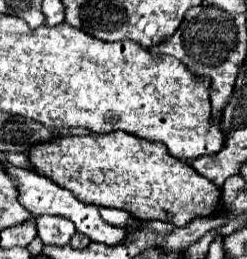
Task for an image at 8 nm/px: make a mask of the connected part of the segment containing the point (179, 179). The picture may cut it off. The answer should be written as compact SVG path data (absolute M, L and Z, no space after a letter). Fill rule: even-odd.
M110 132L110 134L88 134L88 136L58 136L58 142L42 142L42 146L34 146L34 150L30 150L28 154L30 158L30 164L32 164L32 170L36 174L42 174L46 178L50 178L52 182L56 182L58 186L70 190L74 196L82 198L82 202L86 204L94 204L94 206L108 206L108 208L120 208L120 210L128 210L132 212L138 220L162 220L162 222L172 222L174 226L186 226L192 218L196 216L210 216L216 212L218 204L220 204L220 190L208 182L206 178L202 178L198 172L194 172L194 168L188 164L188 162L182 162L174 156L168 154L166 146L162 146L160 142L148 142L148 140L142 140L138 136L130 136L126 132Z

